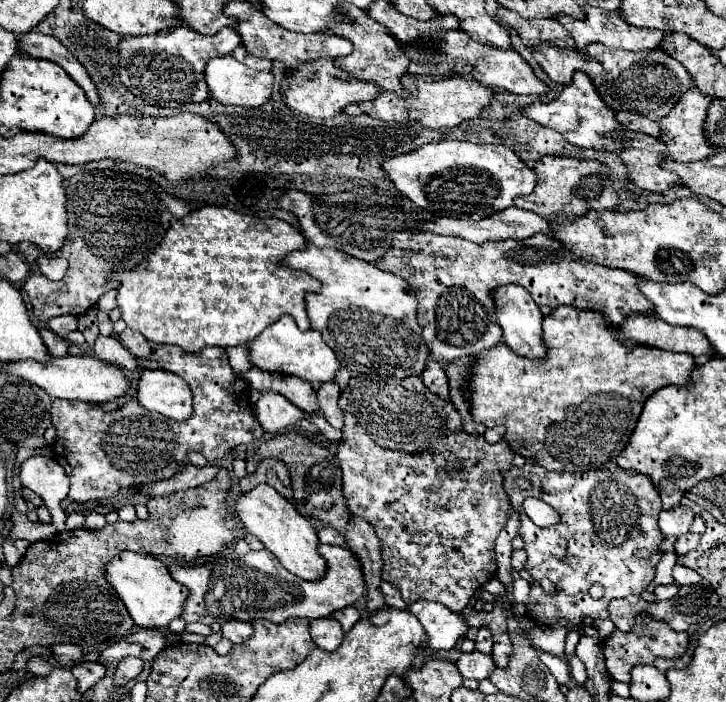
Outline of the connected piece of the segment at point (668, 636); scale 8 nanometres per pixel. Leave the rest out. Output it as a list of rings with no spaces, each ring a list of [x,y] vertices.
[[[638,614],[634,626],[628,632],[614,630],[604,640],[604,660],[610,676],[618,682],[630,682],[630,670],[636,664],[652,664],[656,658],[682,658],[688,648],[688,632],[676,632],[666,622],[648,614]]]

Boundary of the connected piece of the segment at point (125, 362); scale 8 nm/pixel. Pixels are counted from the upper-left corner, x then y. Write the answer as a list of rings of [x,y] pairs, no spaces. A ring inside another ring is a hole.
[[[98,336],[98,340],[94,342],[94,356],[108,364],[118,366],[126,374],[138,370],[138,360],[134,358],[134,354],[126,350],[114,336]]]

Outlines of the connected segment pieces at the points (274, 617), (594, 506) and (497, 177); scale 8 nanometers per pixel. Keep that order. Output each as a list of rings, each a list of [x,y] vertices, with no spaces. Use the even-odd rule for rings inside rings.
[[[320,544],[318,550],[328,562],[328,570],[326,570],[324,578],[320,578],[320,582],[304,582],[302,578],[286,572],[286,568],[268,550],[258,550],[258,552],[252,550],[242,558],[234,550],[224,550],[220,554],[220,558],[210,560],[202,566],[180,566],[180,568],[170,566],[172,578],[176,578],[180,584],[184,584],[190,590],[190,596],[184,604],[182,618],[186,622],[202,622],[202,624],[208,624],[208,626],[212,622],[222,624],[222,620],[248,620],[248,622],[252,622],[256,618],[266,618],[266,620],[272,620],[272,622],[284,622],[286,618],[294,618],[294,616],[310,620],[310,618],[326,618],[332,612],[354,604],[366,590],[362,564],[360,564],[358,556],[348,546]]]
[[[526,460],[526,464],[522,468],[512,466],[504,476],[502,488],[508,494],[508,500],[514,506],[514,510],[520,514],[520,530],[518,532],[526,544],[524,546],[524,550],[528,554],[526,570],[536,580],[530,590],[532,600],[526,606],[526,614],[532,620],[536,620],[536,624],[540,624],[540,626],[550,626],[550,628],[566,626],[568,630],[580,632],[578,624],[584,618],[604,618],[606,616],[606,604],[612,598],[642,594],[646,590],[646,586],[654,580],[654,568],[662,556],[658,550],[658,546],[662,542],[660,528],[658,528],[658,514],[662,510],[662,502],[660,502],[660,496],[648,476],[632,472],[632,470],[622,470],[616,466],[618,464],[612,460],[598,470],[572,474],[572,472],[550,472],[550,470],[544,470],[538,464],[532,464]],[[518,476],[528,478],[532,482],[532,488],[530,490],[516,488],[512,480]],[[528,496],[540,498],[546,504],[550,504],[560,514],[560,522],[550,528],[536,526],[522,510],[522,502]],[[542,578],[548,578],[556,586],[556,590],[558,590],[556,598],[550,598],[542,590],[542,586],[540,586]],[[596,582],[604,588],[604,596],[600,600],[592,600],[592,596],[588,594],[590,586]]]
[[[442,140],[386,158],[380,162],[380,168],[388,174],[388,178],[392,178],[398,192],[410,198],[418,208],[424,208],[434,216],[452,218],[478,220],[484,218],[484,212],[486,216],[500,212],[512,206],[516,196],[532,192],[536,184],[536,174],[532,168],[524,166],[524,162],[506,146],[458,140]]]

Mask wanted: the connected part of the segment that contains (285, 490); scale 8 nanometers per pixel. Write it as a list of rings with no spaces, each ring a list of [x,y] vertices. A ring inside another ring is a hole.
[[[262,460],[260,466],[255,472],[247,474],[243,479],[239,481],[240,492],[246,493],[258,486],[258,484],[270,484],[276,492],[282,492],[282,494],[290,494],[292,498],[292,484],[290,484],[290,476],[288,476],[288,470],[282,462],[278,460]]]

